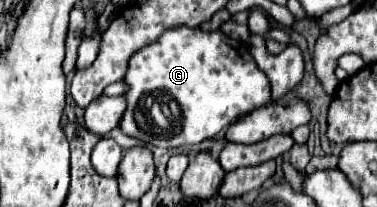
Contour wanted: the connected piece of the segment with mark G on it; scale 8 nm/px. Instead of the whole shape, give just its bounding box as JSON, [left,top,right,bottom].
[120,27,270,149]

